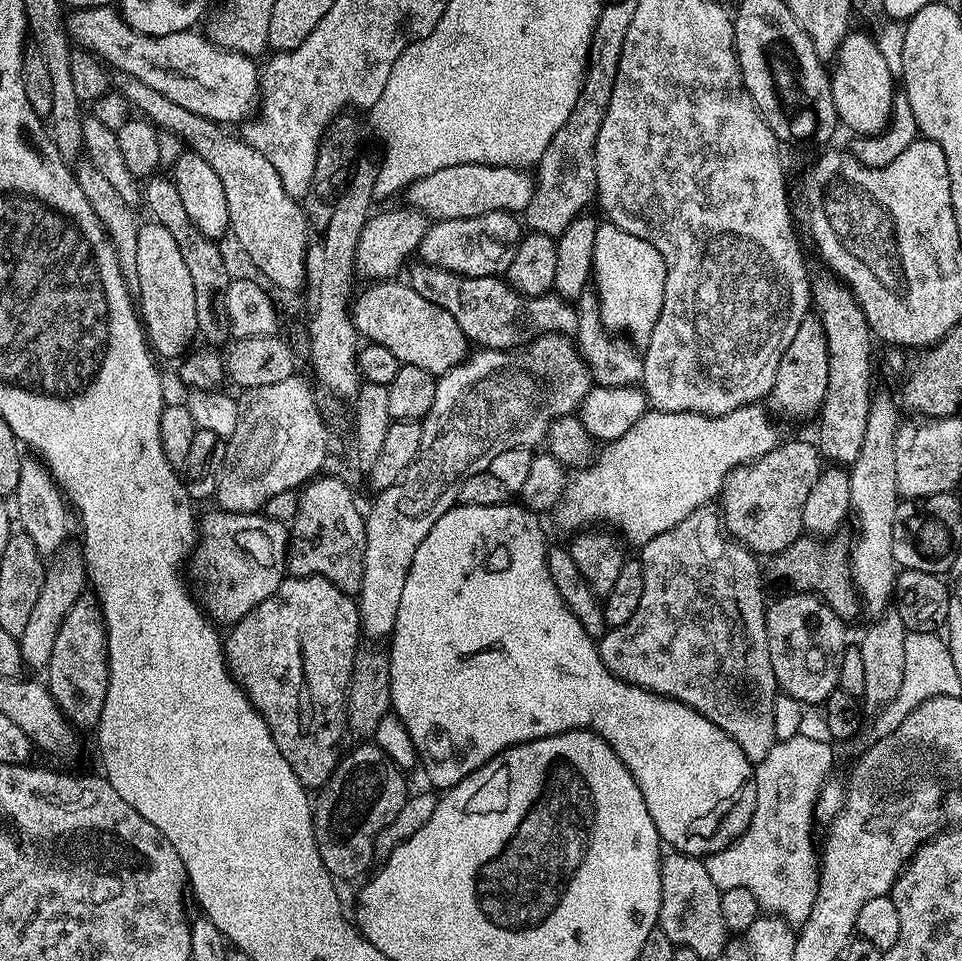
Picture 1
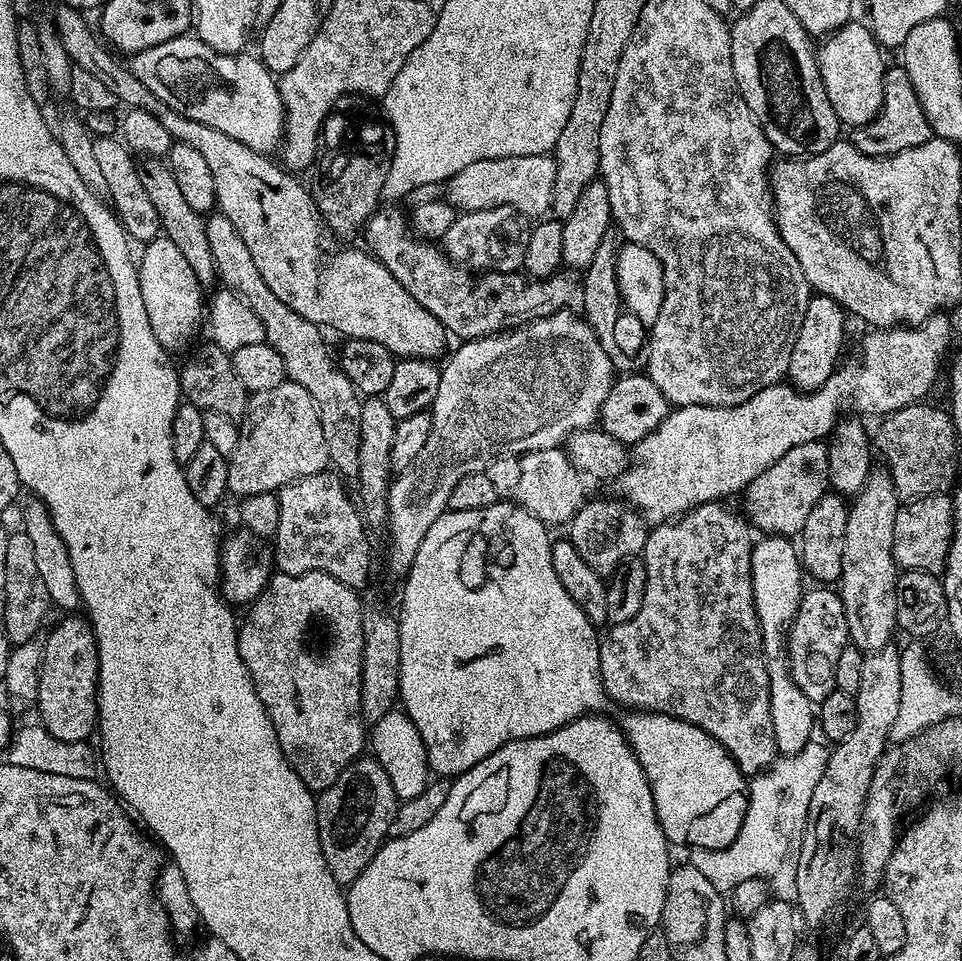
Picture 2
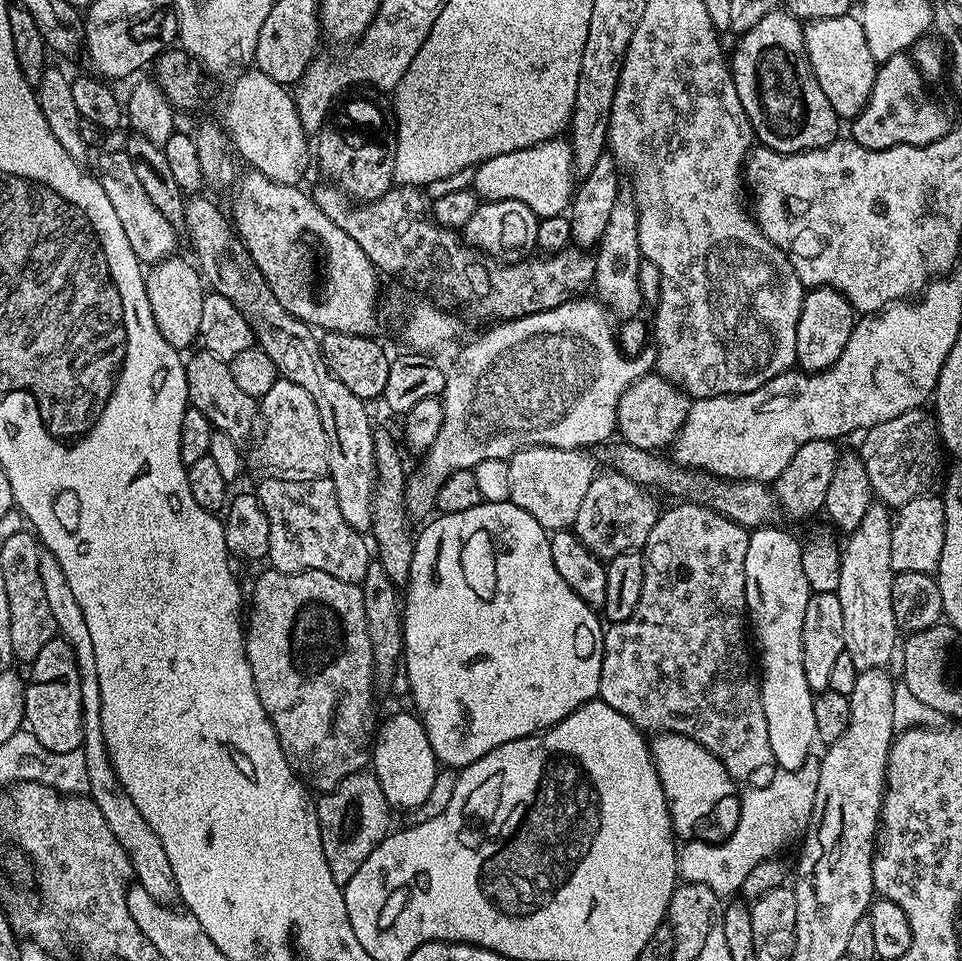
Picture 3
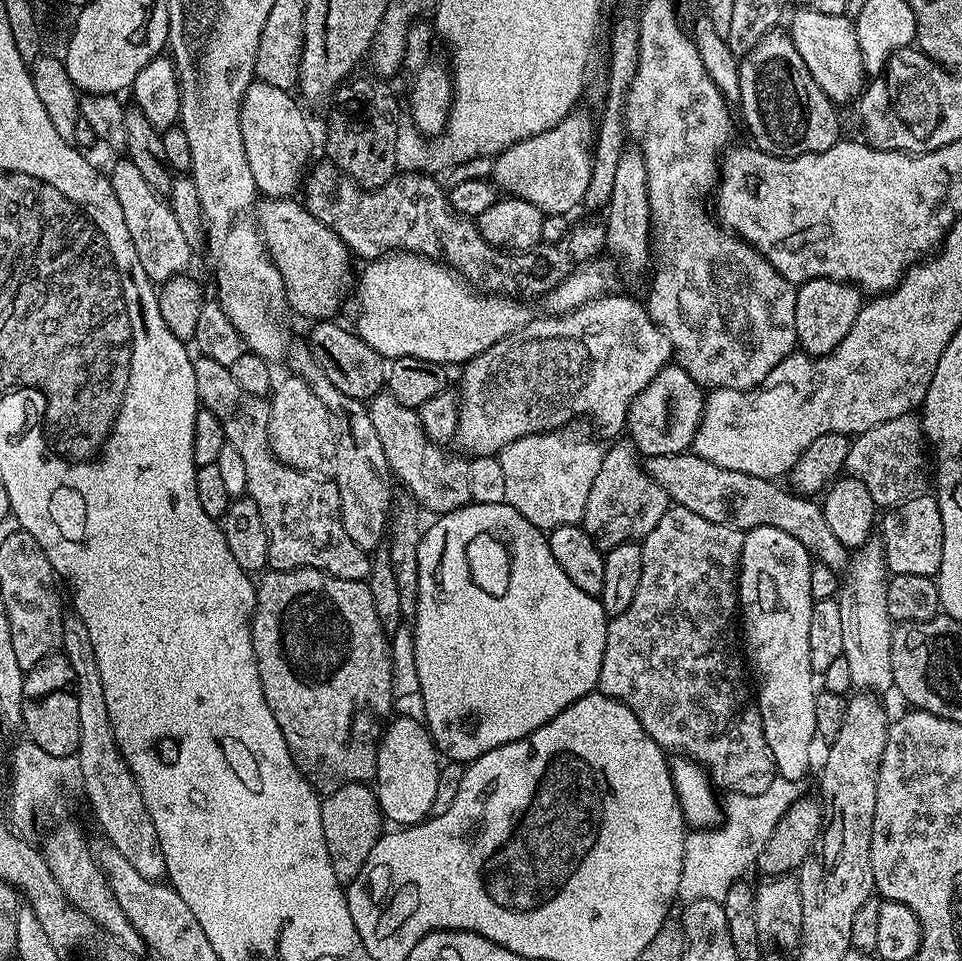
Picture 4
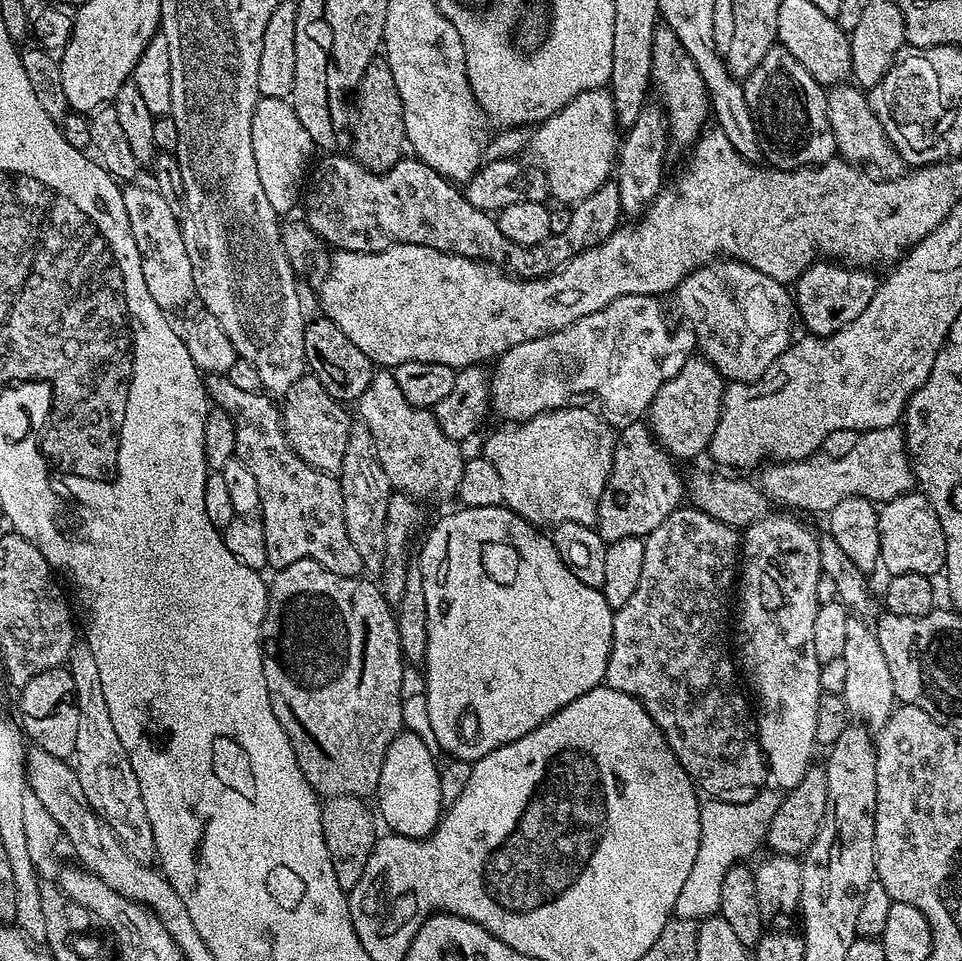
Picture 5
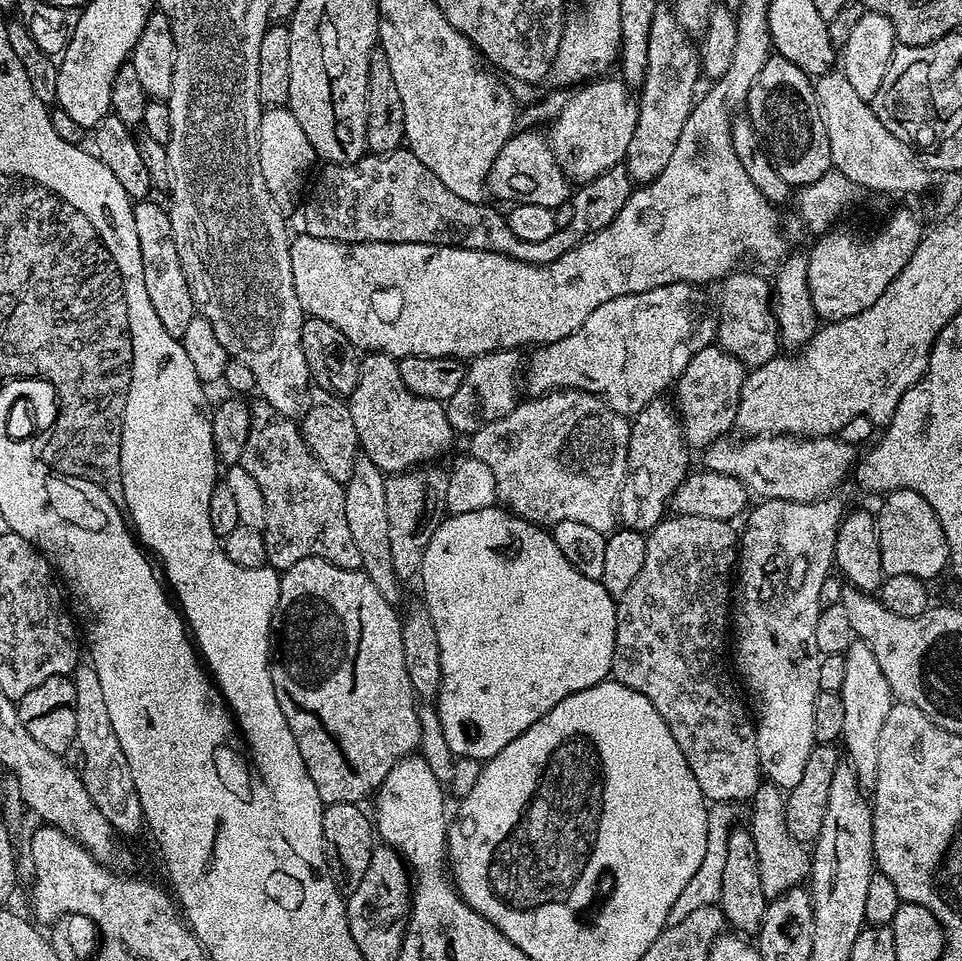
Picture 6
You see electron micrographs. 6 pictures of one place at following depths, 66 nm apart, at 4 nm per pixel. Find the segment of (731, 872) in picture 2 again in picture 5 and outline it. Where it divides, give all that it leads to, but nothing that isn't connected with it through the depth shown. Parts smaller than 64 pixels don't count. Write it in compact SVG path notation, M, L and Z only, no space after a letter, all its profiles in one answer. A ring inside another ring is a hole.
M757 791L755 798L741 804L715 798L705 799L701 803L698 858L694 858L694 866L686 877L682 891L678 893L675 915L679 919L699 922L719 913L722 878L726 878L726 870L747 861L747 856L759 844L765 843L768 827L781 801L781 797L775 791L768 791Z

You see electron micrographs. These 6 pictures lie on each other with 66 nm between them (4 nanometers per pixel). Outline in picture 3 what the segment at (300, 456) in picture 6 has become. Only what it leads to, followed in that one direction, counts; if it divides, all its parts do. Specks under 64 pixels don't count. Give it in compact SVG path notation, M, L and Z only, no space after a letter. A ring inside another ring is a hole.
M197 350L187 357L186 386L188 387L188 403L191 407L202 410L212 423L213 429L220 429L234 441L244 442L254 432L256 414L258 411L257 397L243 392L234 382L234 374L230 374L228 361L215 356L213 352ZM276 474L269 477L254 488L254 494L260 499L270 522L267 563L272 563L269 565L277 572L322 570L326 574L334 574L334 578L342 578L342 582L360 585L366 578L366 570L374 563L374 556L369 541L355 532L346 518L342 518L342 510L338 510L338 498L334 494L334 482L327 478L281 478Z

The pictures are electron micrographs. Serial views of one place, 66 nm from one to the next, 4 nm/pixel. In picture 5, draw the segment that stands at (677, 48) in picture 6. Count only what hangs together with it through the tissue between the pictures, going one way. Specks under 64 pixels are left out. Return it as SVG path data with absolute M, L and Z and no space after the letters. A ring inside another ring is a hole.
M645 106L642 114L638 114L638 122L627 125L625 132L619 141L619 151L616 154L614 183L622 198L621 213L625 217L636 218L648 209L665 183L664 155L670 149L668 121L659 107Z

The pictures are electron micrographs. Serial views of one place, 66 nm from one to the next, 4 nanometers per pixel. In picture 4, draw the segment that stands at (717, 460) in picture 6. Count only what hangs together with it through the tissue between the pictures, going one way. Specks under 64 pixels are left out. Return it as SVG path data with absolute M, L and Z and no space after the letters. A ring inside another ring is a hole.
M909 414L890 418L890 422L882 422L870 430L859 433L851 441L852 449L846 458L844 467L849 477L860 480L870 490L870 498L874 498L877 506L884 510L891 510L902 501L908 500L912 496L921 495L924 488L930 484L930 460L924 457L924 448L926 441L924 439L924 427L920 425L919 415Z

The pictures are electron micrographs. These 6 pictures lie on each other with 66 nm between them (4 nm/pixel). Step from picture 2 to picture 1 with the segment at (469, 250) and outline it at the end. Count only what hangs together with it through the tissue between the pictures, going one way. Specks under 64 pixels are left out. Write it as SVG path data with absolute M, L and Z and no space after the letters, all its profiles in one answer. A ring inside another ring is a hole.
M511 211L486 213L474 218L454 218L453 220L437 220L429 227L418 249L421 261L447 272L457 272L459 276L499 276L507 273L510 262L514 262L514 254L518 254L522 229Z

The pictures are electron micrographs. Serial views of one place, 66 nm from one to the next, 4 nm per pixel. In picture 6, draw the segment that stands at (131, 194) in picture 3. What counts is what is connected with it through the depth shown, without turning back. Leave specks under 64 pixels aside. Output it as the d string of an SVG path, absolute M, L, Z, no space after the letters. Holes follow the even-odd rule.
M137 200L132 205L134 227L138 229L138 250L142 250L142 278L146 278L146 294L150 294L150 303L162 321L162 326L166 326L172 336L180 338L190 318L197 315L197 310L186 282L186 274L182 272L182 262L178 262L178 246L174 246L168 209L163 203L155 204L154 200Z

